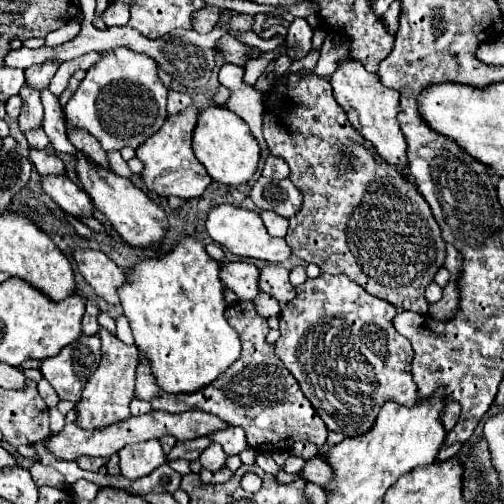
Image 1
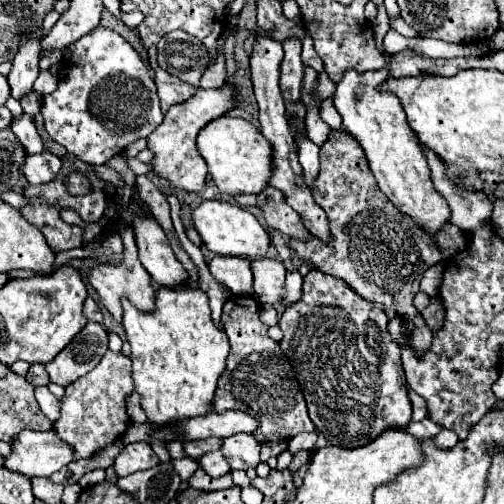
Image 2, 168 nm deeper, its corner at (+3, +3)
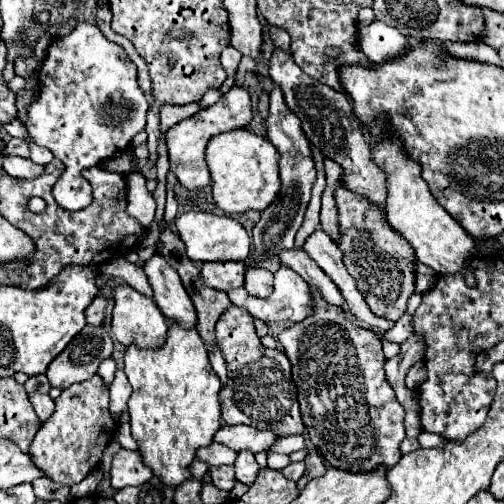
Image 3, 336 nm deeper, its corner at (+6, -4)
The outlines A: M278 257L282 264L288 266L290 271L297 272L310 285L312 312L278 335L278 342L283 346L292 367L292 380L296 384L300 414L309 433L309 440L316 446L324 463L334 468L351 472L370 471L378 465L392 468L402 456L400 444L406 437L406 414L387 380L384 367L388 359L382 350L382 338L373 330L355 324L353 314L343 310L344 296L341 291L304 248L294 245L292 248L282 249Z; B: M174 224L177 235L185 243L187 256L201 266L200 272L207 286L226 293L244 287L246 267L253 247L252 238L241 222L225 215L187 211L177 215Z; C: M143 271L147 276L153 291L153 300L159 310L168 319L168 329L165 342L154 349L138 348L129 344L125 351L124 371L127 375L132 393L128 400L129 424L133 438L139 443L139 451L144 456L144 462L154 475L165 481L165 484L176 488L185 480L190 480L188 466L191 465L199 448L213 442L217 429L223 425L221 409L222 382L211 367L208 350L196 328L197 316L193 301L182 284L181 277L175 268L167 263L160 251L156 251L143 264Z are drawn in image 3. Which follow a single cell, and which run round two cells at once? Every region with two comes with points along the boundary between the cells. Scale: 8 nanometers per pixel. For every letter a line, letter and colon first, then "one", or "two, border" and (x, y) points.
A: two, border (310, 286), (316, 286), (329, 303), (342, 307)
B: two, border (247, 262), (209, 261), (203, 262), (200, 265)
C: two, border (168, 319), (174, 319), (184, 326), (195, 327)

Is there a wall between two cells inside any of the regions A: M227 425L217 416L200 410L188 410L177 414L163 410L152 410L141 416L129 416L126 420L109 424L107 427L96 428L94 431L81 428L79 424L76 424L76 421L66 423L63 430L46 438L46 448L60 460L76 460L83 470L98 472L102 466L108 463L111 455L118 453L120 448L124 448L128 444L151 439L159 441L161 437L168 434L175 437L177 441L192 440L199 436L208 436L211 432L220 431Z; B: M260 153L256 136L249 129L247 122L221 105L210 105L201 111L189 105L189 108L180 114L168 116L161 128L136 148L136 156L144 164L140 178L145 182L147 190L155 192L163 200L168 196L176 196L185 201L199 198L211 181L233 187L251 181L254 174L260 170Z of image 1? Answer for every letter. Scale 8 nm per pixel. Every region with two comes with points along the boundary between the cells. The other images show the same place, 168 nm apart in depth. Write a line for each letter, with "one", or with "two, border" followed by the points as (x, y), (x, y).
A: two, border (107, 459), (101, 456), (83, 454), (77, 460)
B: two, border (200, 111), (192, 131), (191, 147), (194, 156), (212, 180)

